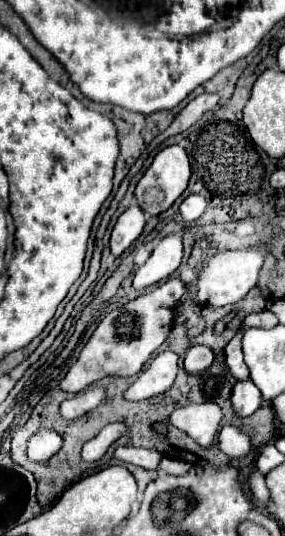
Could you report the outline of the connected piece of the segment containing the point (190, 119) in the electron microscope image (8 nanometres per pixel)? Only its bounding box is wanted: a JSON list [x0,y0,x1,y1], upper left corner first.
[158,93,218,143]

